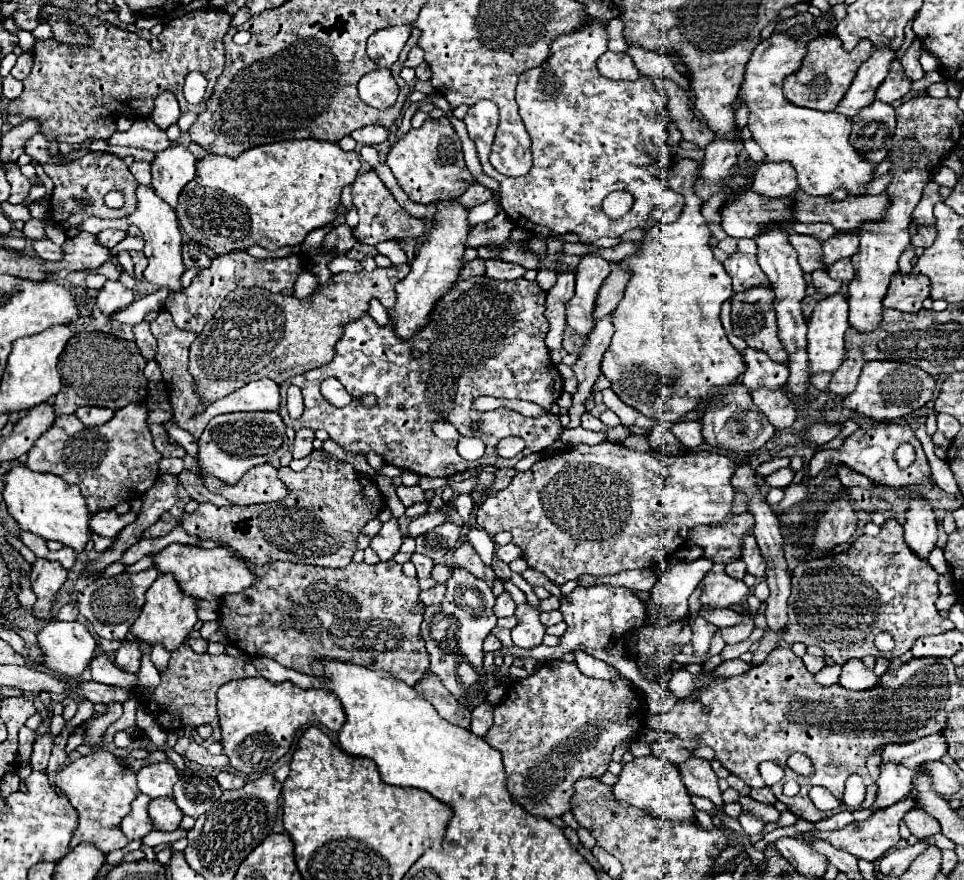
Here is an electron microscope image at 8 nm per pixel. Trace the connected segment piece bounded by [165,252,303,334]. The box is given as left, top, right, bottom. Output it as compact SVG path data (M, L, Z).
M247 252L221 254L219 258L211 260L211 266L207 270L201 270L201 274L191 282L189 288L183 290L183 294L169 294L165 310L173 316L177 328L199 334L199 330L203 330L203 326L213 318L225 296L235 288L259 286L275 294L291 294L293 284L301 272L303 272L303 262L297 262L297 254L285 258L265 258L265 260L255 260Z

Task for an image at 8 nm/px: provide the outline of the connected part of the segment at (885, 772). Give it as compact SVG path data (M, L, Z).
M881 762L879 778L877 778L877 786L879 786L877 800L871 808L865 810L865 818L863 818L863 812L859 812L859 810L853 812L855 820L867 820L867 816L871 816L875 810L887 808L887 806L907 798L911 792L911 778L915 778L915 770L895 764L895 762Z

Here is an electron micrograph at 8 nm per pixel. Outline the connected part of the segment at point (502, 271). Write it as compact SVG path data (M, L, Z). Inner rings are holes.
M487 260L487 276L491 280L517 280L523 278L525 268L513 262L503 262L503 260Z

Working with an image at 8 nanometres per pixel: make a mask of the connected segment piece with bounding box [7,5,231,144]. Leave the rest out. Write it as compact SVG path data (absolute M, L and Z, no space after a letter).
M45 5L43 12L46 14L61 14L69 19L76 19L83 23L83 27L89 32L89 44L85 46L74 46L57 42L54 38L51 40L41 40L35 44L33 50L33 70L31 74L23 80L23 92L19 98L9 102L7 108L7 120L11 126L19 126L25 120L37 120L41 126L41 134L53 142L85 142L89 140L109 140L115 132L117 132L117 124L115 120L119 116L129 116L129 118L147 118L153 110L153 100L169 90L175 94L175 98L179 100L179 106L183 112L193 112L193 114L201 114L205 110L205 104L193 106L183 98L183 82L185 76L189 72L201 72L207 78L207 92L205 92L205 100L211 96L213 84L217 82L217 78L223 72L223 62L225 62L225 52L223 52L223 36L229 32L231 28L231 16L223 10L223 8L205 8L205 10L193 10L187 12L183 16L175 18L164 25L164 30L158 36L158 40L165 46L159 50L153 50L151 44L143 38L139 38L133 32L125 32L121 28L115 28L95 16L87 16L87 14L78 14L76 11L68 11L53 5Z

